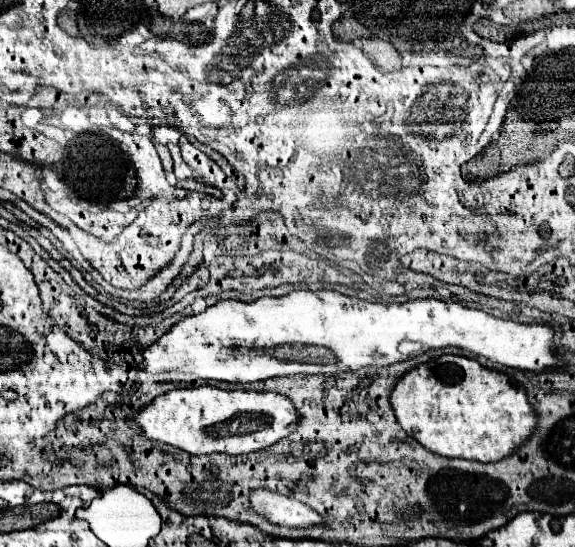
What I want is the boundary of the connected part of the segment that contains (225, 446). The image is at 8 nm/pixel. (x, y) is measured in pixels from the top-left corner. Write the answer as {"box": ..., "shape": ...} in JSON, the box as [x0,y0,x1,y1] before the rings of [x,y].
{"box":[128,386,298,454],"shape":[[[214,386],[170,390],[142,406],[128,422],[136,422],[140,434],[176,446],[188,454],[248,454],[268,448],[270,444],[294,432],[298,414],[292,402],[274,392],[226,392]]]}

